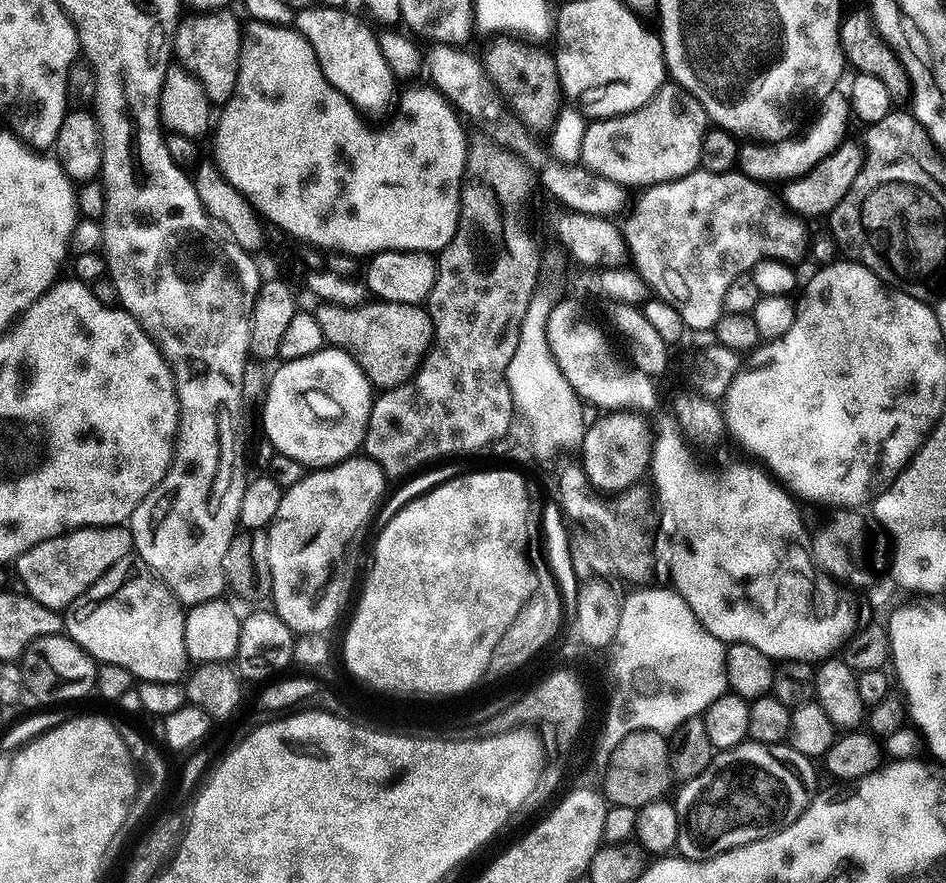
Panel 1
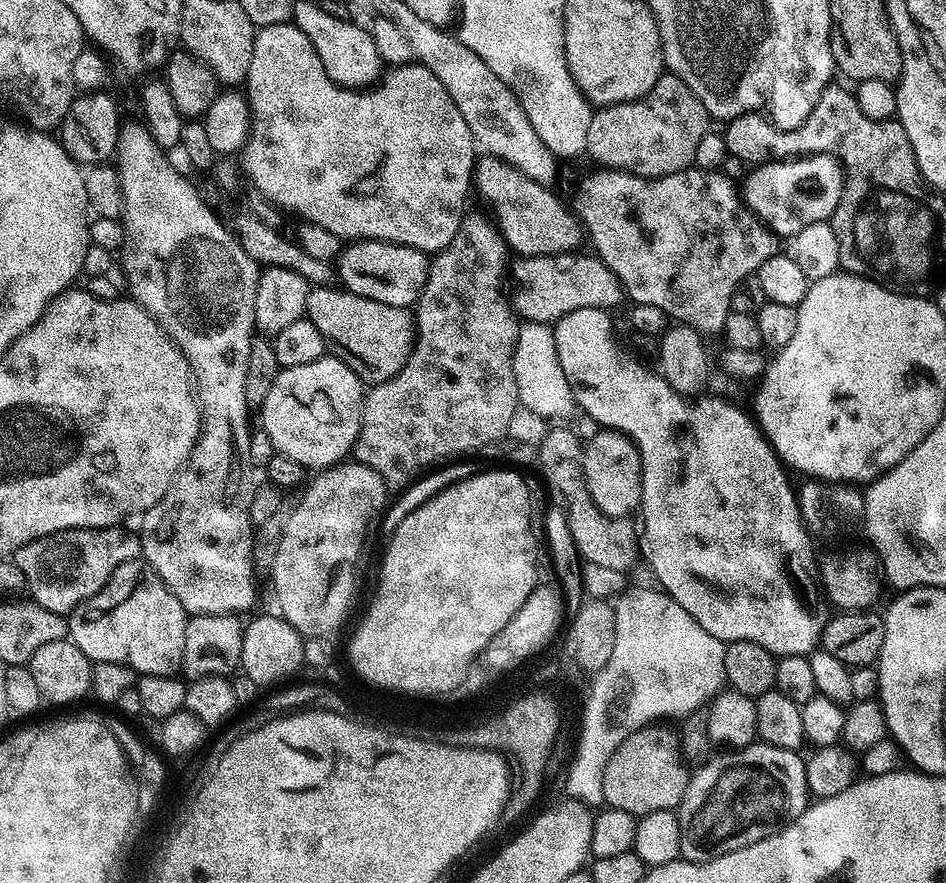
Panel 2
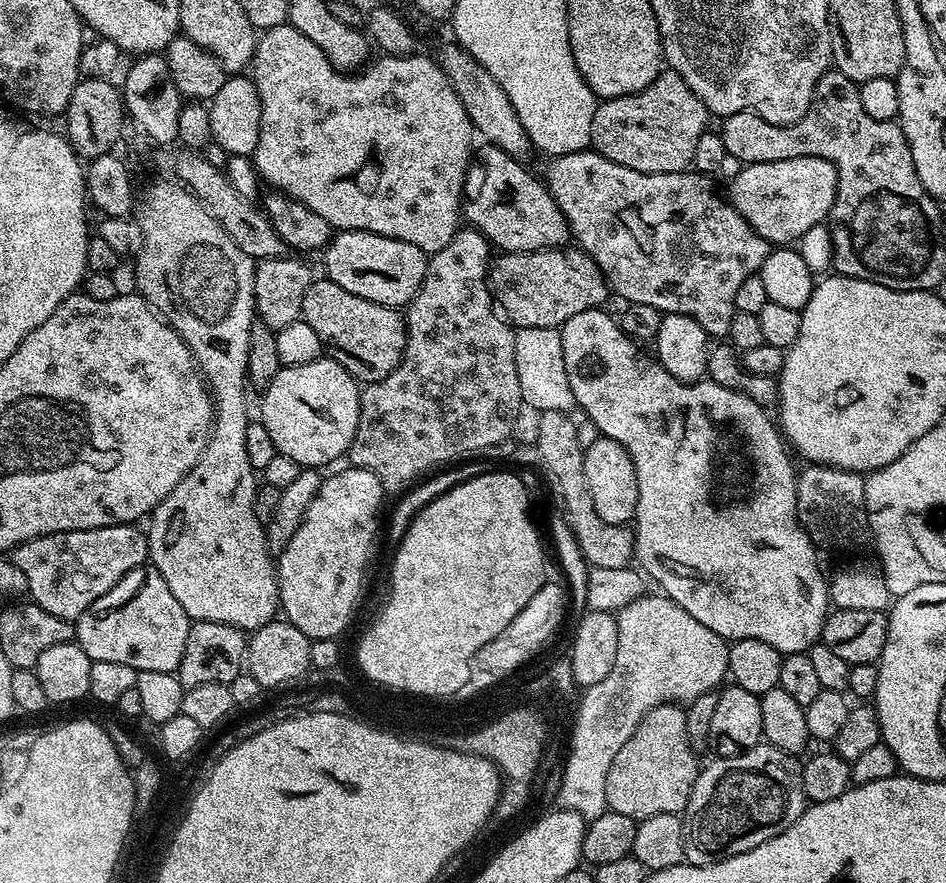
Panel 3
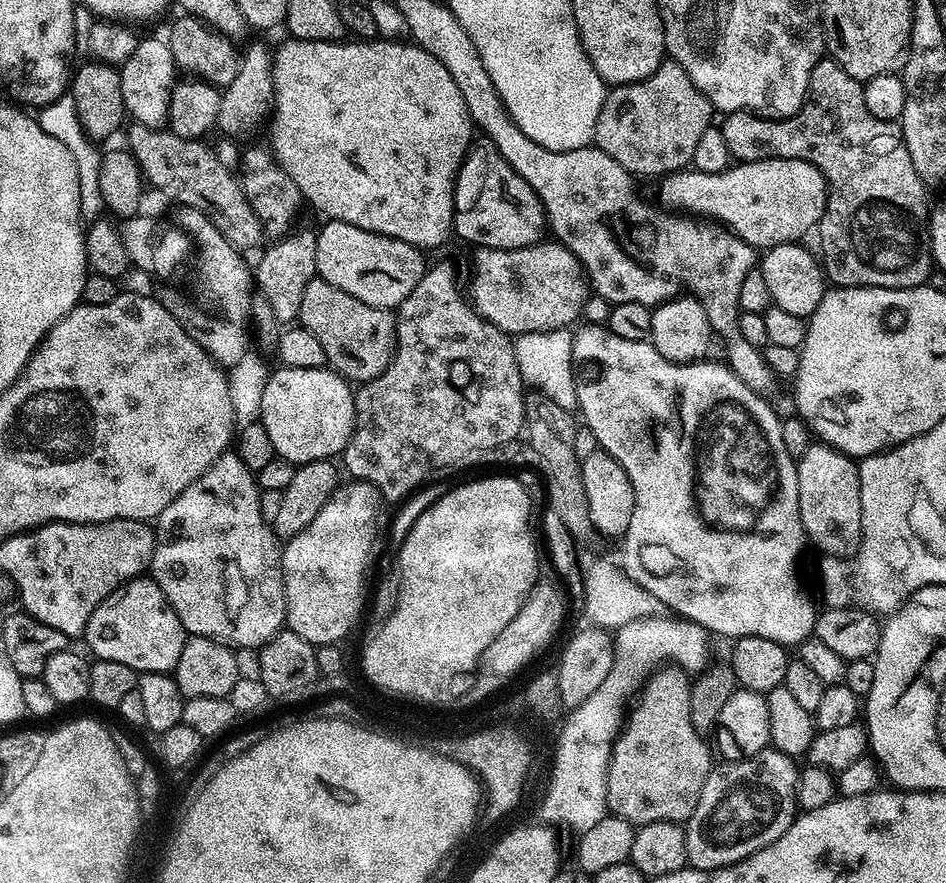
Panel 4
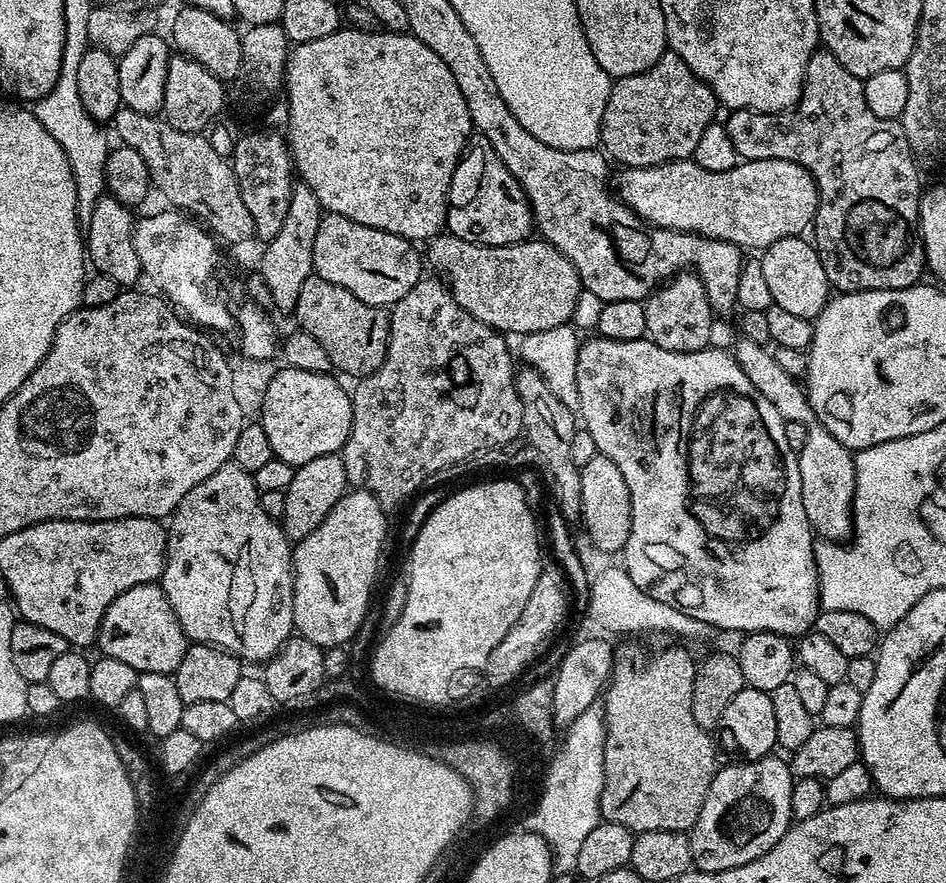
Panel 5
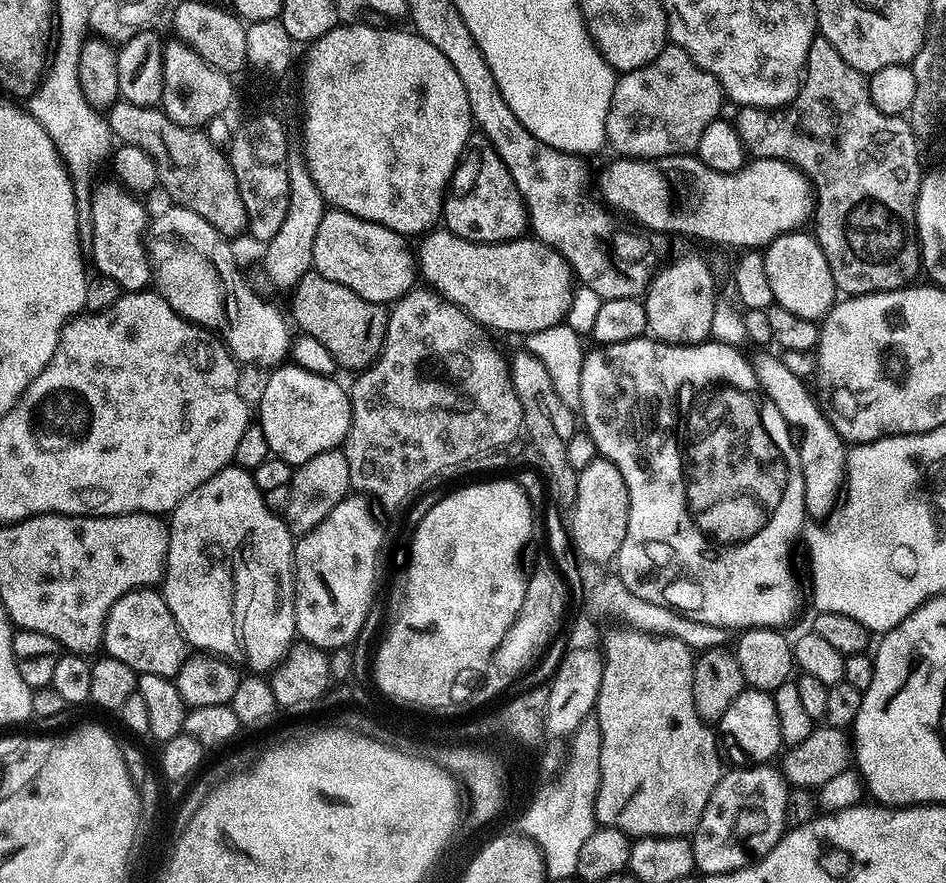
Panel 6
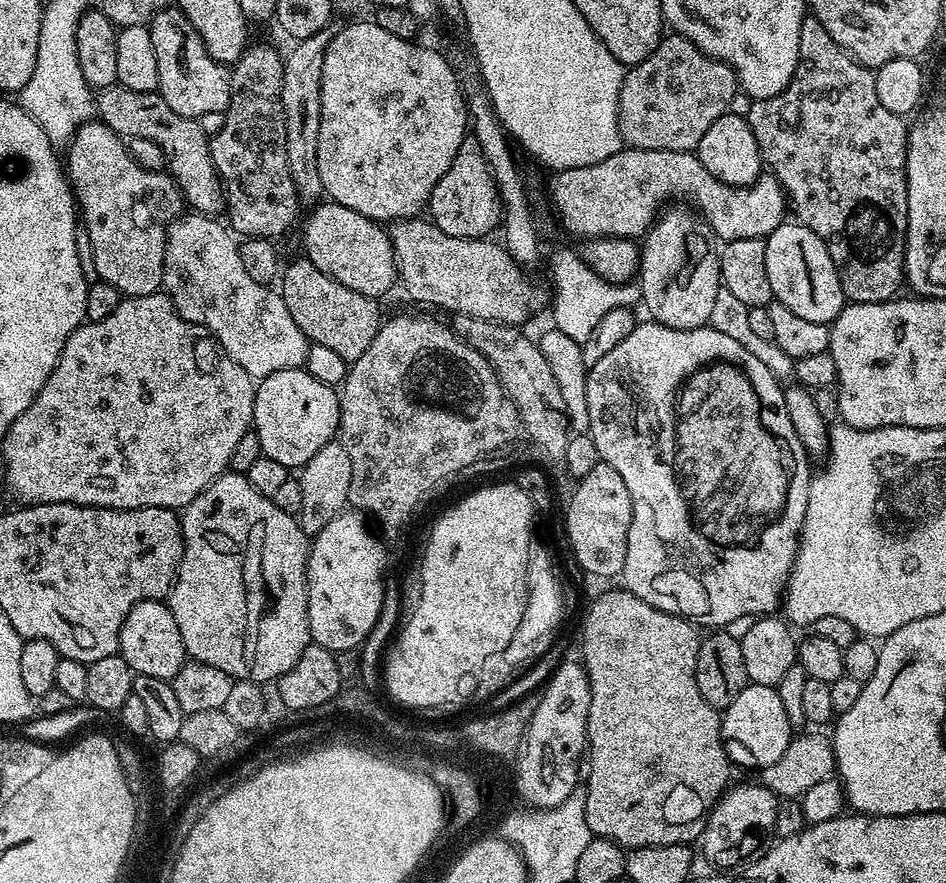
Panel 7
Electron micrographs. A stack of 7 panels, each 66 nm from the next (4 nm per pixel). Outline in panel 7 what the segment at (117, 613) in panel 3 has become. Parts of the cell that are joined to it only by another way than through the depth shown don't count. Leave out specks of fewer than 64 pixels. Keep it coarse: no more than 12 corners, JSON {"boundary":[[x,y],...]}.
{"boundary":[[139,600],[118,654],[137,676],[169,682],[186,653],[164,600]]}

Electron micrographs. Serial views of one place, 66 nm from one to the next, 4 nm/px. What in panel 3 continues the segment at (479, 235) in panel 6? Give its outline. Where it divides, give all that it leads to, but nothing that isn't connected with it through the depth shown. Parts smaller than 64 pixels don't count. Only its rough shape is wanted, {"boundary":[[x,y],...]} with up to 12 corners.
{"boundary":[[485,143],[468,220],[506,252],[562,248],[547,183]]}

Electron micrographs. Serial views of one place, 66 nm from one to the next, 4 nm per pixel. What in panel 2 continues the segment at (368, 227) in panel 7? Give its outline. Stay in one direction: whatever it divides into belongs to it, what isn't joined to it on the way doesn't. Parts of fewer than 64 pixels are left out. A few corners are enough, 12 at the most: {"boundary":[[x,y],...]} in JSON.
{"boundary":[[385,240],[341,251],[347,291],[411,309],[430,256]]}

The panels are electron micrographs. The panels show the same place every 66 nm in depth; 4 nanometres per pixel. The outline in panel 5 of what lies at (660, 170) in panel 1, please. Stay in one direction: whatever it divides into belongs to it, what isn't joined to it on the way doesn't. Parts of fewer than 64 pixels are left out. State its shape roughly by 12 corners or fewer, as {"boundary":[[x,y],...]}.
{"boundary":[[678,54],[613,83],[624,168],[691,160],[718,101]]}

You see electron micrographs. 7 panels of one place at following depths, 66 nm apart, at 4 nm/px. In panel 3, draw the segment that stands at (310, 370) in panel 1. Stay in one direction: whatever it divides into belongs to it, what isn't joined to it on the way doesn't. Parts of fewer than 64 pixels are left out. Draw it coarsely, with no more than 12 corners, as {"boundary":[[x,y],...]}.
{"boundary":[[337,360],[281,367],[260,404],[279,455],[343,457],[361,385]]}

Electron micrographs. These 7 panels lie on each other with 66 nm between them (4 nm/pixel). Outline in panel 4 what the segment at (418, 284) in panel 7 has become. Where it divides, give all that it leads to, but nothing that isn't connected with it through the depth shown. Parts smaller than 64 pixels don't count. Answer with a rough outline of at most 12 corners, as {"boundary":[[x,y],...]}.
{"boundary":[[565,244],[480,248],[471,303],[513,337],[575,325]]}

